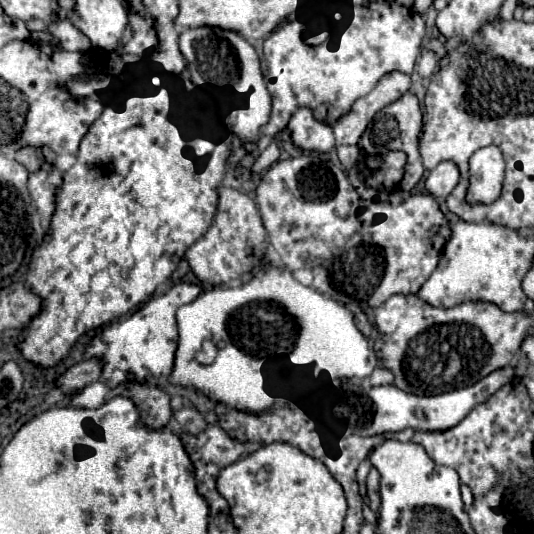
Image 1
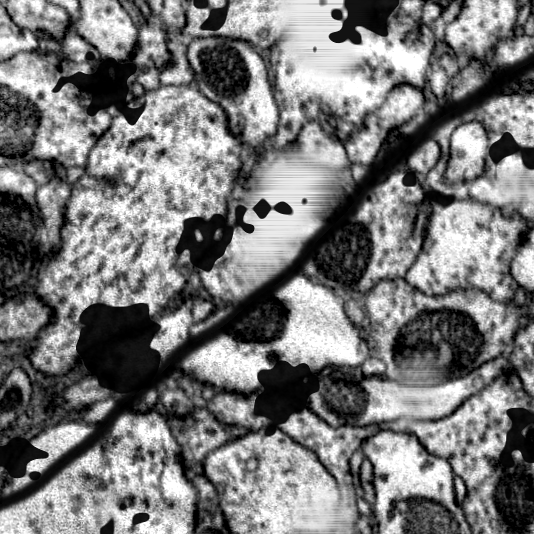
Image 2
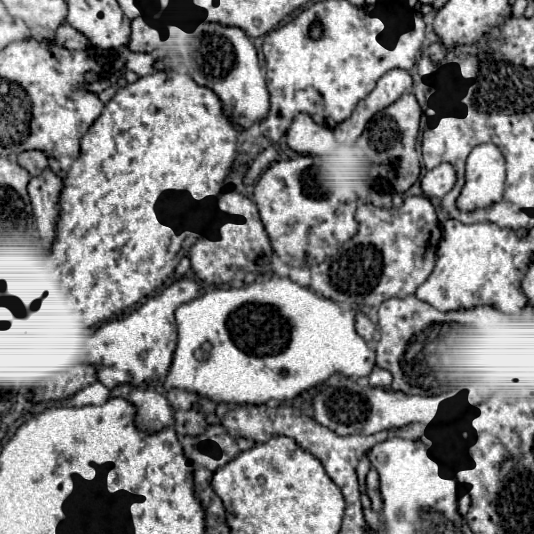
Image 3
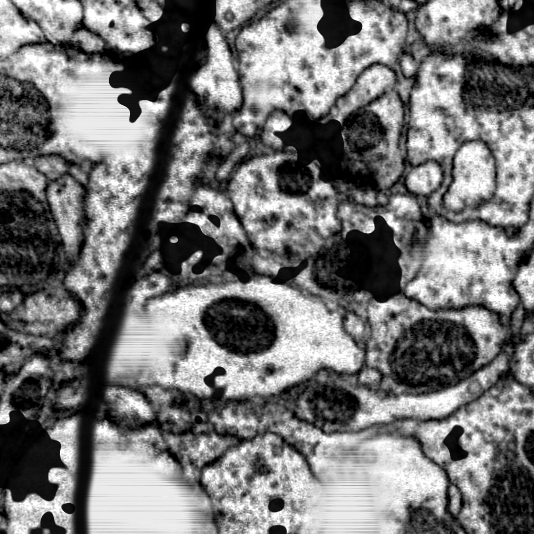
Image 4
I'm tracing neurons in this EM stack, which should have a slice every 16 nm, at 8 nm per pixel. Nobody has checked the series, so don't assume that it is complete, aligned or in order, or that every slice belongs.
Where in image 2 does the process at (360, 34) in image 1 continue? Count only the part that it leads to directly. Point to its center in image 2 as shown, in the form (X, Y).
(370, 52)

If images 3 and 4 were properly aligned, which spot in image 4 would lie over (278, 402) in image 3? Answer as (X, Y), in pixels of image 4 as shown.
(265, 399)

